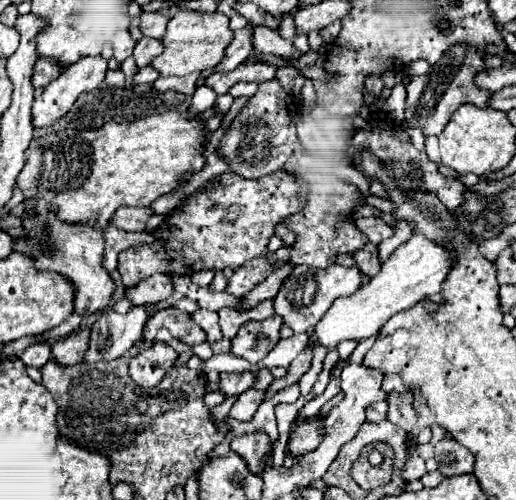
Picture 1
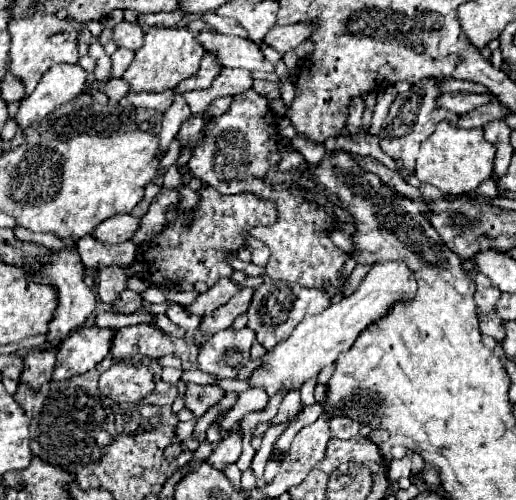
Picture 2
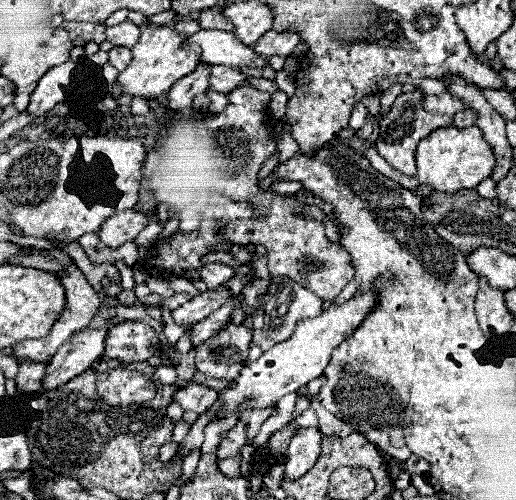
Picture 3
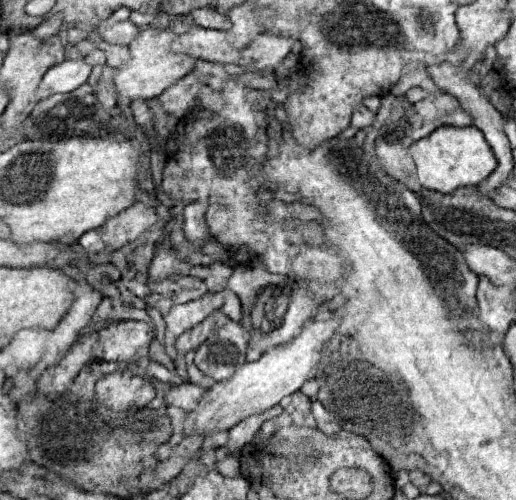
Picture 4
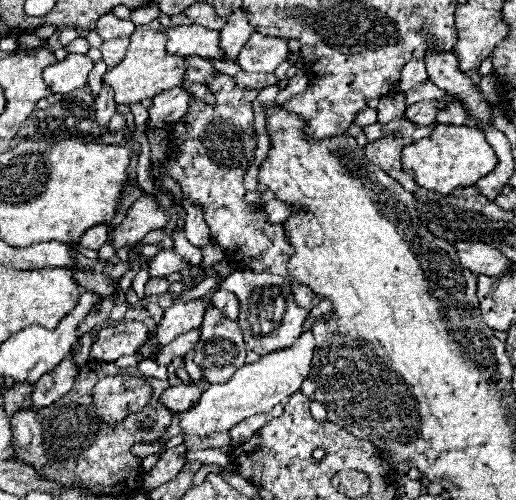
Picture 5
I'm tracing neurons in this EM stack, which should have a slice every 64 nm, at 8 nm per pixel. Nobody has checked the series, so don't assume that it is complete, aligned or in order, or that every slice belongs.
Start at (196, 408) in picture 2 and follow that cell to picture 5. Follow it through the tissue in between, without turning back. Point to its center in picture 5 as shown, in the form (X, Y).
(178, 399)

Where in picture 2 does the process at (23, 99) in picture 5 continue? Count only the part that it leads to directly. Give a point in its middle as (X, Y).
(38, 41)

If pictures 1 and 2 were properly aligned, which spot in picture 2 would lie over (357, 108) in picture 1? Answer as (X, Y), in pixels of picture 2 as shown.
(334, 124)

